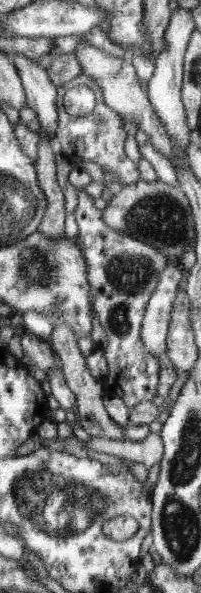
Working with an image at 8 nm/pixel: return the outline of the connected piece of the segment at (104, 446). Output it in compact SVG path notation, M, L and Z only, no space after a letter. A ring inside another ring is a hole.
M151 432L143 440L138 441L92 437L91 440L84 442L84 448L103 454L113 454L124 460L133 460L143 464L147 469L159 464L164 453L161 435Z

